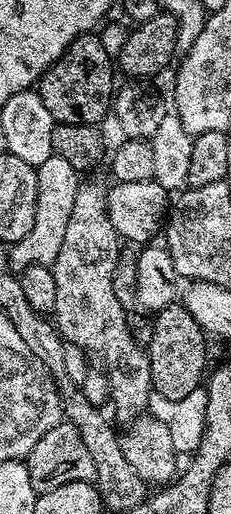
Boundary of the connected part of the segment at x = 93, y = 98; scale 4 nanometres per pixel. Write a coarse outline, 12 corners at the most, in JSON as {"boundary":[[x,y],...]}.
{"boundary":[[75,38],[37,89],[56,123],[99,126],[117,70]]}

